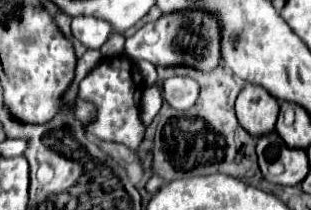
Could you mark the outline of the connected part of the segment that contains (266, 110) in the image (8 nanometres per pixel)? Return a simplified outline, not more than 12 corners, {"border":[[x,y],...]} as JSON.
{"border":[[246,83],[236,117],[252,137],[274,129],[278,101]]}

